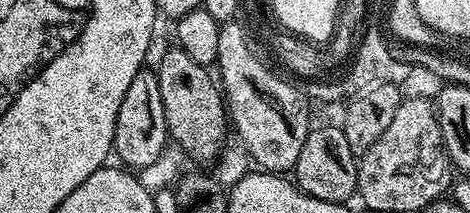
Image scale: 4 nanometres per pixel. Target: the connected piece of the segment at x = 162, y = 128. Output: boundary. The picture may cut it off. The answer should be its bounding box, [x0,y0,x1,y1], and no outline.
[113,69,168,170]

